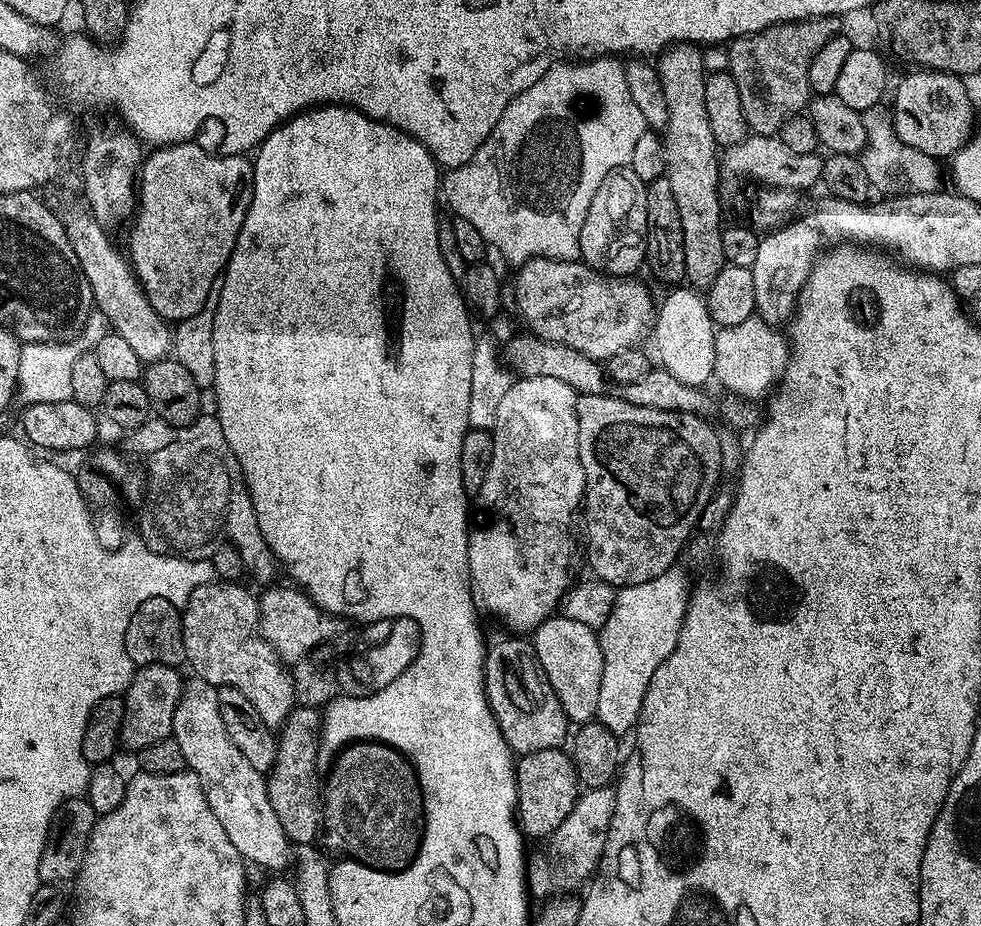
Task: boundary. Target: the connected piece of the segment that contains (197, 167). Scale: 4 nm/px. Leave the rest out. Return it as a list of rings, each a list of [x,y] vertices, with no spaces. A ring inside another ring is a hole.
[[[196,143],[166,144],[145,155],[138,179],[138,203],[134,213],[136,225],[128,232],[126,256],[136,279],[144,288],[150,306],[154,306],[157,314],[169,322],[194,318],[194,314],[206,306],[210,290],[217,287],[228,267],[242,222],[252,205],[253,161],[249,157],[247,160],[244,154],[215,156]]]

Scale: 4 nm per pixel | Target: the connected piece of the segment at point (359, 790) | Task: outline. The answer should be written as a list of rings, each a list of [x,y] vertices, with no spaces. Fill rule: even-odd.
[[[355,741],[342,748],[335,760],[322,792],[323,847],[329,853],[338,851],[339,855],[380,871],[400,871],[407,868],[419,851],[423,819],[423,792],[411,761],[399,749],[381,744],[380,741]]]

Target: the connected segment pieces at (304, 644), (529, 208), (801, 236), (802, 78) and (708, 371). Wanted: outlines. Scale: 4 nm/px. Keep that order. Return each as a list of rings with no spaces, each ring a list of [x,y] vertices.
[[[265,587],[264,593],[259,593],[260,632],[285,665],[295,666],[301,658],[310,655],[314,649],[337,639],[337,621],[320,609],[299,587],[276,587]]]
[[[592,58],[587,62],[560,62],[552,67],[530,90],[522,90],[506,106],[506,110],[498,118],[494,130],[482,142],[470,158],[460,168],[450,168],[442,176],[442,196],[448,199],[450,207],[456,211],[455,215],[461,220],[470,222],[470,226],[478,229],[478,234],[482,234],[485,245],[497,248],[513,266],[525,264],[527,260],[532,260],[535,256],[545,256],[551,260],[575,260],[580,256],[580,235],[582,234],[582,222],[586,222],[586,210],[590,210],[590,202],[594,202],[594,194],[598,194],[598,186],[602,186],[602,178],[606,174],[622,168],[630,162],[630,154],[634,154],[634,145],[638,138],[646,130],[646,125],[638,106],[634,106],[634,98],[630,96],[630,86],[626,84],[626,74],[624,64],[616,58]]]
[[[796,220],[793,224],[785,223],[775,230],[769,231],[768,236],[759,241],[752,263],[752,277],[754,278],[754,298],[756,312],[761,320],[769,327],[779,329],[787,325],[798,311],[800,292],[812,273],[812,266],[818,259],[816,252],[817,231],[813,225],[804,220]]]
[[[835,16],[798,20],[791,24],[775,24],[761,32],[750,32],[731,41],[728,48],[727,71],[738,82],[738,94],[742,97],[742,114],[746,114],[749,133],[757,136],[776,136],[783,124],[792,116],[801,115],[807,109],[810,99],[808,75],[814,54],[826,46],[830,38],[840,31],[841,21]]]
[[[676,286],[669,292],[672,293],[661,304],[659,301],[654,316],[654,340],[656,336],[656,352],[660,355],[658,364],[674,374],[678,382],[699,388],[714,376],[714,342],[718,329],[712,322],[705,297],[699,291]]]

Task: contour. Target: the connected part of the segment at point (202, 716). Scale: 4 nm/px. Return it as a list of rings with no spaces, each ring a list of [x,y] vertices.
[[[192,678],[185,683],[184,693],[180,695],[178,702],[178,710],[174,712],[174,726],[172,727],[172,736],[178,742],[178,746],[182,746],[182,754],[184,755],[185,765],[204,783],[204,793],[210,802],[210,810],[214,810],[214,818],[218,818],[218,822],[222,822],[222,830],[226,830],[226,838],[230,838],[230,842],[234,842],[234,850],[238,850],[238,854],[243,856],[249,865],[261,864],[264,868],[284,868],[294,856],[294,848],[290,843],[288,835],[282,830],[282,822],[278,822],[278,814],[274,814],[274,806],[270,806],[270,798],[268,797],[268,786],[265,777],[258,770],[254,770],[254,766],[250,766],[250,762],[246,762],[246,758],[242,758],[242,750],[238,750],[238,746],[234,746],[234,742],[230,742],[230,734],[226,734],[226,722],[222,722],[222,714],[220,713],[220,703],[218,702],[218,689],[215,684],[208,684],[205,680]]]

